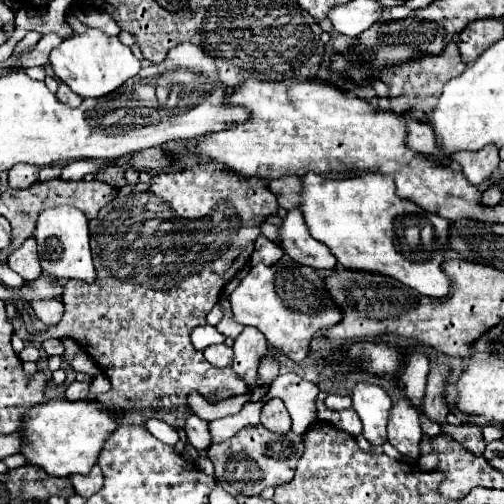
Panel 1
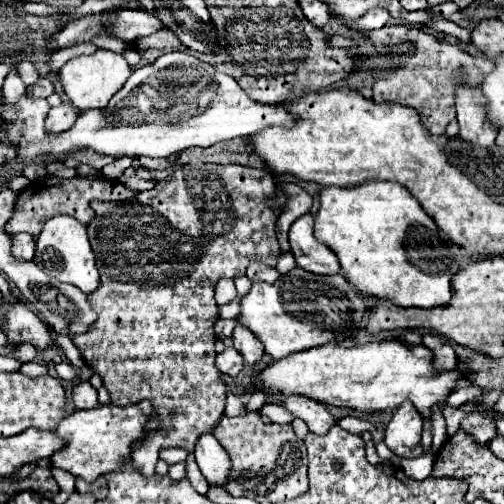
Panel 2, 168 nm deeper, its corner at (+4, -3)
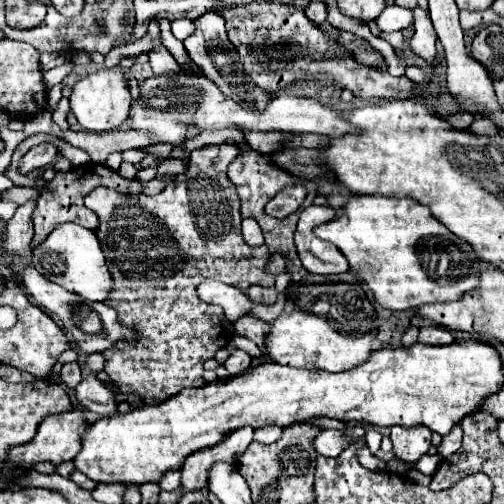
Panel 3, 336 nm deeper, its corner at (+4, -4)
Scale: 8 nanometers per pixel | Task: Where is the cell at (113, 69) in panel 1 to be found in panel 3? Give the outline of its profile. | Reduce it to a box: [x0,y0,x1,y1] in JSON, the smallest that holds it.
[70,69,130,133]

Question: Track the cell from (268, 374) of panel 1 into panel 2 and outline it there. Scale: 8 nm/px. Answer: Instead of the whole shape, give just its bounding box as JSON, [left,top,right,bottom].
[246,390,268,412]

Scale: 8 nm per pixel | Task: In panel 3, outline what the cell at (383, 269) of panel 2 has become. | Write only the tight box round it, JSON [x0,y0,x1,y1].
[314,195,484,311]

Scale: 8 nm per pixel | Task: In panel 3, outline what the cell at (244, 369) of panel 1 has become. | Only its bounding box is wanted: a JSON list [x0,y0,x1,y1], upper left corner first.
[234,315,270,351]

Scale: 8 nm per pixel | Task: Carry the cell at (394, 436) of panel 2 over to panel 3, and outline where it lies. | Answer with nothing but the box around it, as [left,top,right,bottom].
[390,427,432,463]

